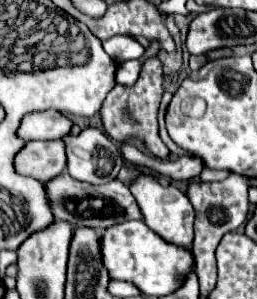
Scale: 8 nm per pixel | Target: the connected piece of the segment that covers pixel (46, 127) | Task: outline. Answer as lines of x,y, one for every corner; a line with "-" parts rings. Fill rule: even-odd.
43,110
43,112
29,112
23,116
19,124
17,136
25,142
29,140
59,140
71,130
73,122
65,118
57,110

